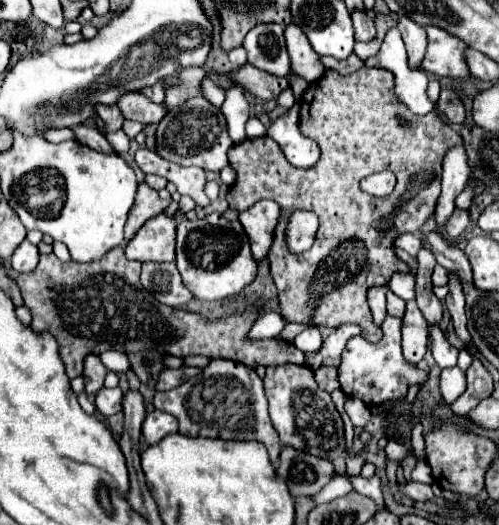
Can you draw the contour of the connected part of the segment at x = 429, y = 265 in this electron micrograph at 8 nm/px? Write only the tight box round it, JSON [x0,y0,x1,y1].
[417,248,443,324]

